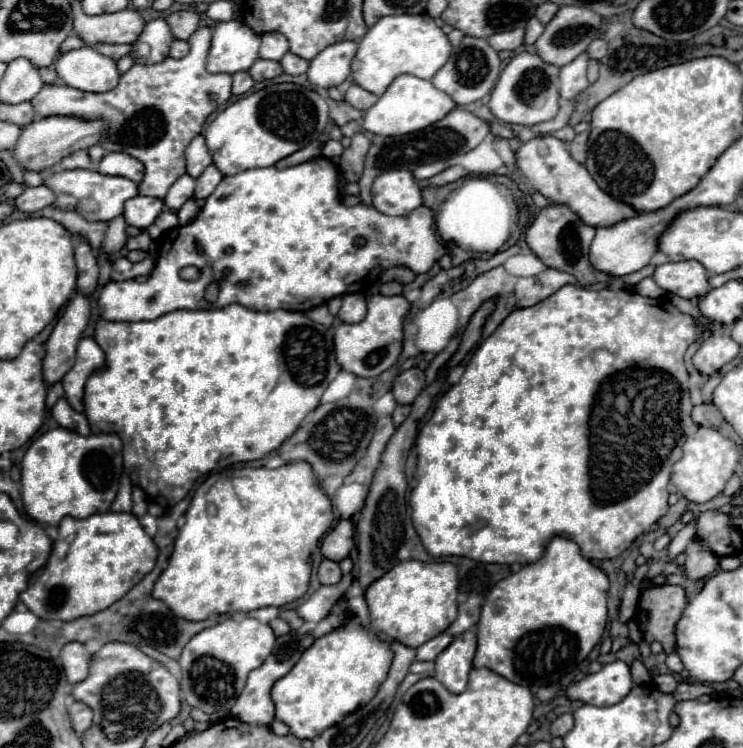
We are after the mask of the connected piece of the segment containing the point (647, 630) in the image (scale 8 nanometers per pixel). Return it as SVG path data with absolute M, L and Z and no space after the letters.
M674 584L650 586L642 592L638 610L636 610L636 624L648 644L660 642L666 654L672 654L676 648L674 640L674 626L686 606L686 590Z

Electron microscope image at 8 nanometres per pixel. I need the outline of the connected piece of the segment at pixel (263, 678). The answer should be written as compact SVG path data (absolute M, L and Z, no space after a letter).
M288 632L284 636L278 636L274 652L266 658L266 662L260 668L250 672L246 688L242 690L242 696L238 696L238 700L236 700L234 708L232 708L234 710L234 718L238 718L238 720L242 720L246 724L270 726L270 722L274 720L274 704L272 704L272 698L270 698L272 684L292 670L292 666L300 660L304 650L308 650L314 644L314 640L316 638L312 634L302 634L302 632Z

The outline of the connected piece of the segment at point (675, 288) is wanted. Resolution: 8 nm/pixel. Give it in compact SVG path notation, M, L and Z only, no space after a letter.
M696 260L662 264L656 268L652 278L662 290L682 298L698 298L710 290L708 272Z

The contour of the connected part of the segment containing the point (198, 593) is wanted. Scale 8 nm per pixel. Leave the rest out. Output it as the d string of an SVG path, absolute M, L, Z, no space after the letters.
M273 451L262 459L262 467L255 468L247 464L226 472L212 472L196 488L188 510L190 497L187 496L180 504L184 506L180 510L181 515L186 511L186 522L174 542L168 568L154 584L152 596L162 600L178 618L190 622L206 620L210 614L234 614L252 612L264 606L284 606L302 598L310 584L312 546L316 546L330 528L332 508L333 512L340 512L334 506L336 491L330 480L320 478L316 472L312 474L310 464L306 462L288 463Z

